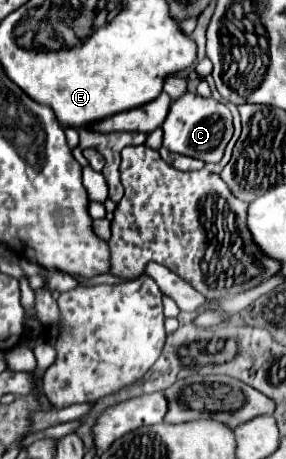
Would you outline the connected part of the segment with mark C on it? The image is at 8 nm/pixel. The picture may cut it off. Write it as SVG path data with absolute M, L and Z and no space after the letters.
M185 93L171 103L169 115L163 123L163 131L163 147L171 149L173 153L195 157L205 163L219 163L229 139L233 137L231 111L227 109L227 105L215 101L213 97L205 99L201 95Z

